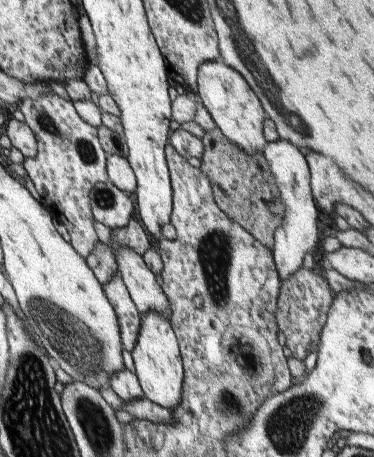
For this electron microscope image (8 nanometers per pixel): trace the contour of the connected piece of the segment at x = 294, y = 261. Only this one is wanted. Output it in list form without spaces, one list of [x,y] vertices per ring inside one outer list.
[[[279,139],[276,142],[268,143],[263,155],[274,175],[285,206],[285,220],[276,229],[275,243],[271,250],[275,257],[279,278],[283,282],[302,267],[304,256],[308,252],[314,252],[318,242],[320,242],[320,230],[316,225],[318,210],[314,205],[315,200],[311,191],[311,172],[305,153],[295,144]]]

